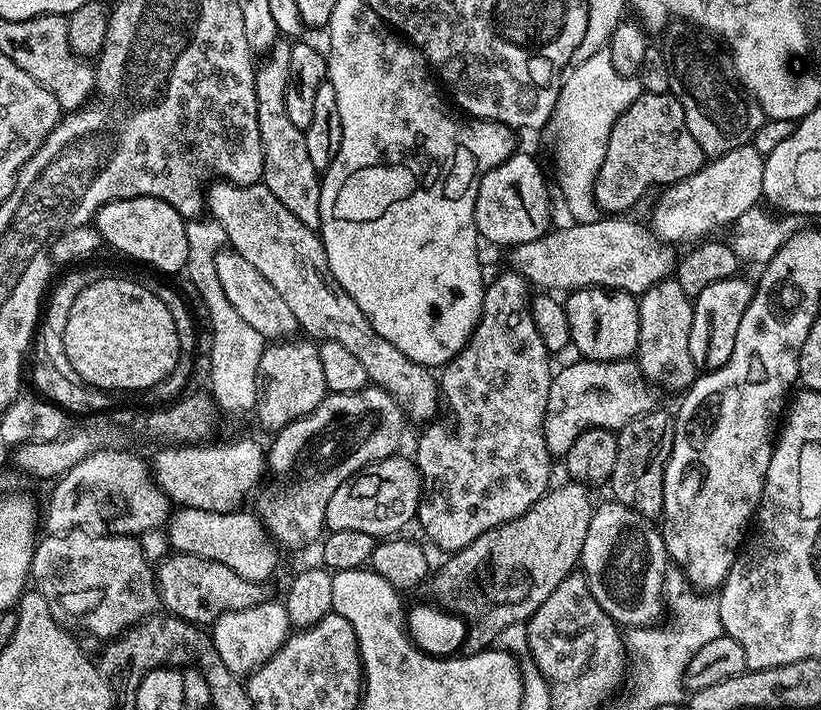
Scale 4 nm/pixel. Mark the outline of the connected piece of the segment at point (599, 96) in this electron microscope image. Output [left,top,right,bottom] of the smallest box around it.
[550,48,642,223]

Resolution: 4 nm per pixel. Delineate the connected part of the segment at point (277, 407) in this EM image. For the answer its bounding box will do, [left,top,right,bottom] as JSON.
[254,338,329,434]

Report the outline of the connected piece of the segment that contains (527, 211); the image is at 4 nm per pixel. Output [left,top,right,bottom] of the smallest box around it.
[476,150,552,244]

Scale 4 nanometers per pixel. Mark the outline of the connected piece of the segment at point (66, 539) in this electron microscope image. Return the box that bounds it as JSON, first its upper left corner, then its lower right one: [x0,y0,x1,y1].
[30,530,161,637]

